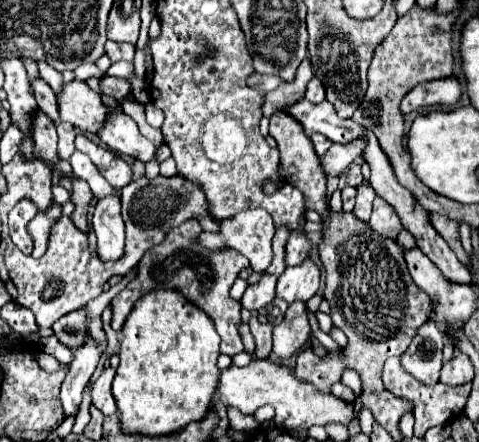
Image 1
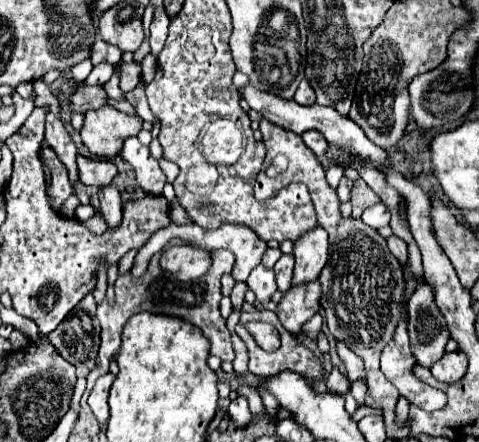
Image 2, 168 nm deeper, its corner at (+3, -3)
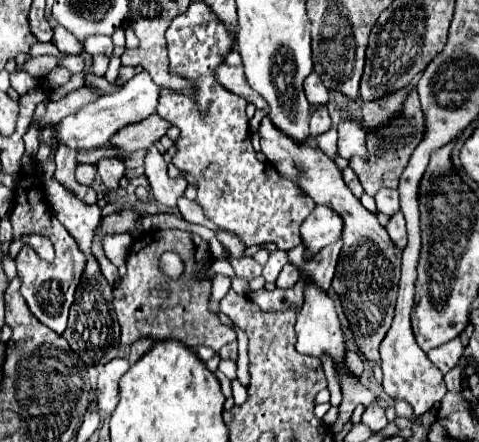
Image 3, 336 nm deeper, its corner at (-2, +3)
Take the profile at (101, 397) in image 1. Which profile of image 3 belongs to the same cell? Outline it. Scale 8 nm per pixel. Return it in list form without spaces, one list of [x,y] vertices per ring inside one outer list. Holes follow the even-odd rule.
[[[116,357],[110,363],[104,365],[102,373],[98,375],[98,389],[96,389],[96,399],[98,399],[98,412],[104,421],[111,417],[120,401],[120,379],[122,375],[130,369],[128,359]]]

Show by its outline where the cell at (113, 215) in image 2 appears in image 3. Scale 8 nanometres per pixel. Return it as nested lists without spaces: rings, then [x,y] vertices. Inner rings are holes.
[[[102,157],[98,159],[98,175],[102,177],[104,185],[108,189],[116,189],[118,181],[124,177],[124,163],[120,159],[110,159],[110,157]]]

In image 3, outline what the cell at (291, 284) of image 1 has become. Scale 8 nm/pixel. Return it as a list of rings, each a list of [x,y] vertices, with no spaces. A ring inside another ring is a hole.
[[[316,205],[314,211],[304,219],[300,233],[304,247],[312,253],[318,253],[322,247],[340,239],[342,219],[338,217],[338,213],[332,213],[330,207]]]

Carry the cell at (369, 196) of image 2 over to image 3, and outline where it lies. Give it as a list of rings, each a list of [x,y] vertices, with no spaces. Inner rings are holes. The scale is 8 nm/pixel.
[[[414,87],[414,89],[410,89],[400,113],[394,119],[390,119],[388,125],[382,125],[376,131],[366,135],[368,157],[366,159],[362,159],[362,157],[352,157],[350,159],[350,169],[358,175],[362,187],[368,195],[376,195],[376,191],[382,189],[382,187],[398,187],[398,179],[400,179],[404,167],[408,165],[414,149],[422,141],[424,131],[426,131],[424,113],[422,113],[418,93],[416,93],[416,87]]]

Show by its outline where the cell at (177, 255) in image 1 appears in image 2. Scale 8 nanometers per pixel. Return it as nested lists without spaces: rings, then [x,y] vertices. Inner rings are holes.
[[[215,251],[213,255],[213,265],[211,269],[189,283],[181,283],[179,279],[175,279],[173,275],[169,275],[167,271],[161,271],[159,265],[159,255],[155,255],[149,263],[149,269],[145,271],[145,275],[141,279],[131,279],[131,275],[123,275],[115,281],[115,305],[109,307],[107,299],[97,307],[97,319],[101,323],[101,345],[99,345],[99,357],[97,357],[97,369],[101,373],[107,373],[109,369],[109,361],[113,355],[117,355],[119,347],[121,347],[121,331],[123,325],[127,323],[127,319],[139,311],[149,311],[149,313],[161,313],[161,315],[173,315],[173,317],[181,317],[193,325],[197,325],[203,335],[211,341],[211,355],[221,357],[223,361],[233,361],[235,359],[235,351],[229,339],[229,329],[227,329],[227,321],[221,317],[219,311],[219,301],[221,301],[221,277],[223,275],[231,275],[233,271],[233,263],[235,263],[235,255],[231,251]]]

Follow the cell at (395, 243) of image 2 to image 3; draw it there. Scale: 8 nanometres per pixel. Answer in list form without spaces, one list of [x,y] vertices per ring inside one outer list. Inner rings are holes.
[[[400,211],[394,213],[394,217],[390,217],[386,231],[396,247],[400,247],[400,249],[406,247],[406,225],[404,225],[404,215]]]

